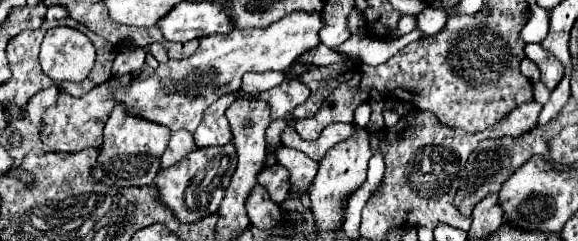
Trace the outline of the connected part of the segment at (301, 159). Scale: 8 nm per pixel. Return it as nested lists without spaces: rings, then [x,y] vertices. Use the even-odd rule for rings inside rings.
[[[280,148],[276,158],[290,172],[290,192],[300,194],[312,186],[314,174],[318,172],[318,164],[314,160],[310,160],[306,154],[298,150],[288,148]]]

